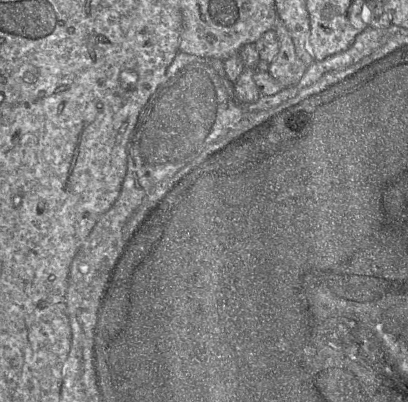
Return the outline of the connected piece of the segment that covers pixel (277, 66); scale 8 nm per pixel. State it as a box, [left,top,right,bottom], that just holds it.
[268,17,308,88]

